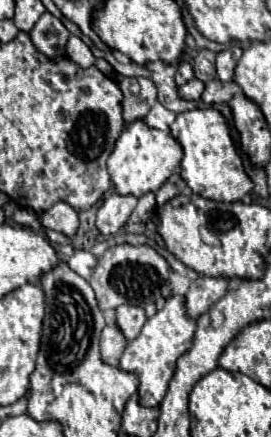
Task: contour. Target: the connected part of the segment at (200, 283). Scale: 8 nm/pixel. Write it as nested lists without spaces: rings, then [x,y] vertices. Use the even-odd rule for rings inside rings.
[[[211,276],[197,278],[195,282],[191,282],[187,294],[183,296],[187,304],[187,316],[197,320],[225,292],[227,292],[227,278],[211,278]]]

